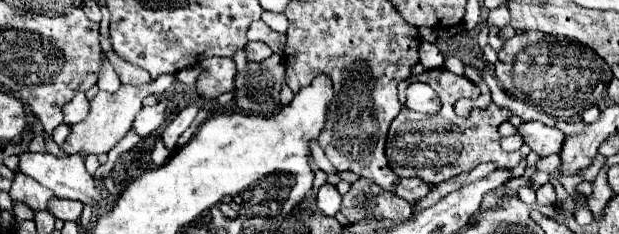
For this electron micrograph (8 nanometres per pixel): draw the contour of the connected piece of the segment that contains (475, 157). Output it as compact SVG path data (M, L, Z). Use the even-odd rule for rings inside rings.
M436 68L436 70L426 70L420 76L410 76L404 82L398 84L398 100L406 104L406 88L412 82L424 82L428 84L440 98L442 108L436 116L432 114L418 114L410 108L402 108L400 114L394 118L390 124L388 132L388 142L386 142L386 158L392 170L398 174L398 178L422 178L430 184L444 182L448 178L454 178L462 172L470 172L482 162L492 162L496 168L514 168L522 160L520 152L504 152L500 148L500 136L498 136L498 126L510 118L510 112L504 108L498 108L492 104L486 110L472 108L470 118L458 118L454 114L454 102L460 98L478 98L480 88L474 86L466 76L452 74L446 68Z

